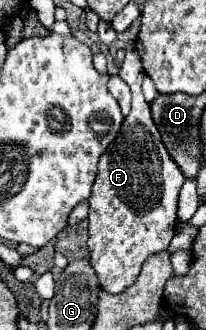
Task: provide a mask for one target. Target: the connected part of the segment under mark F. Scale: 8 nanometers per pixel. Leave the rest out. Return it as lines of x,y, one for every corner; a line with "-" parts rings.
130,39
126,43
124,51
126,51
126,57
124,57
124,63
122,63
118,75
132,89
132,111
124,119
116,141
100,157
98,175
96,175
96,181
92,185
92,195
88,199
88,203
90,203
90,213
88,213
90,263
98,273
100,285
104,285
104,289
108,293
122,293
126,287
130,287
136,281
144,261
150,255
168,249
168,245
174,237
174,231
176,231
176,223
178,223
178,213
176,213
178,193
180,193
180,187
184,183
184,175
182,175
180,167
172,161
172,157
168,155
168,151
166,151
166,147
160,139
160,133
158,133
158,129
156,129
156,125
150,117
150,105
146,103
146,99
142,95
140,85
142,85
142,79
144,79
144,71
142,71
140,55
134,49
134,39

